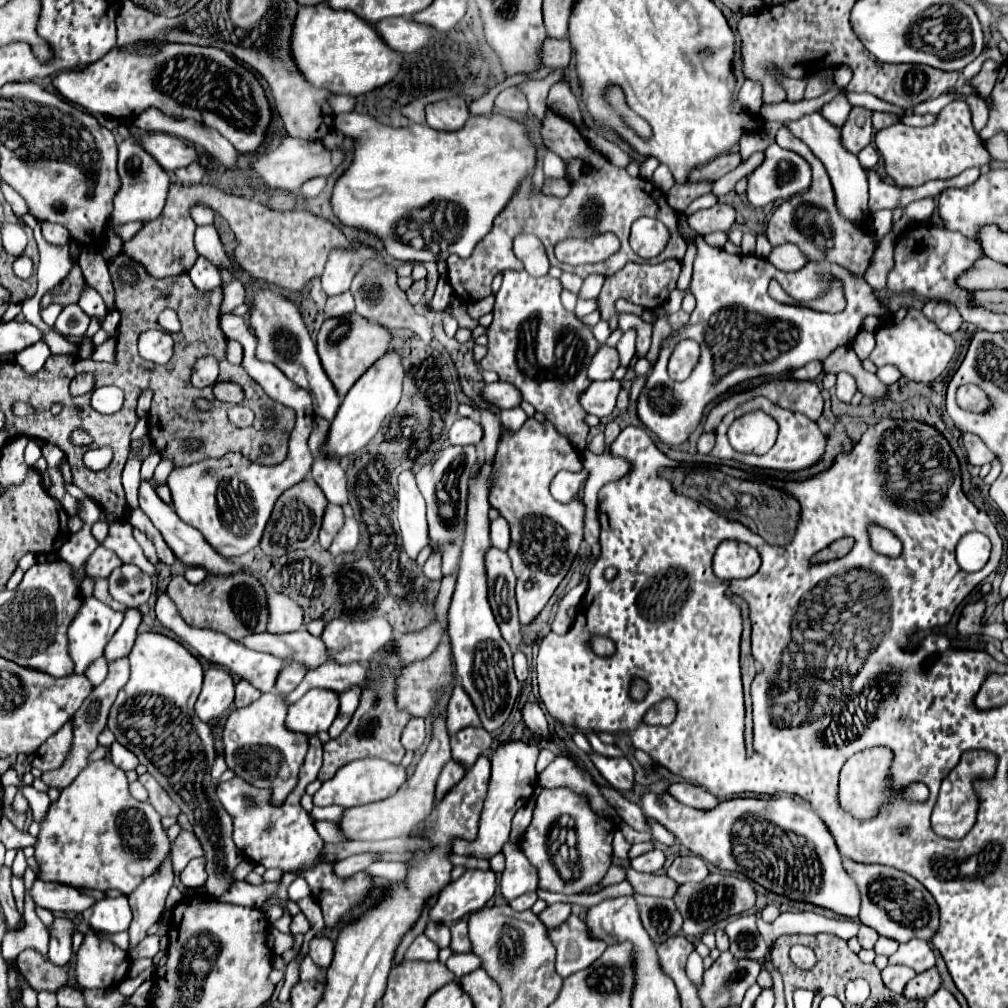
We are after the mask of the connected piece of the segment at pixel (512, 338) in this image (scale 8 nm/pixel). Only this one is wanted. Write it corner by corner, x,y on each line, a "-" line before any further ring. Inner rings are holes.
504,271
504,281
500,287
500,293
496,293
494,303
494,323
488,329
488,353
480,361
482,369
496,371
502,381
512,383
520,389
522,397
534,405
536,411
544,413
544,417
558,427
562,435
566,435
578,451
586,447
588,437
588,425
584,423
586,411
582,411
578,403
578,395
586,391
590,381
586,379
586,367
590,365
590,359
594,357
598,349
598,341
592,337
592,331
580,323
580,319
566,311
560,303
560,291
562,285
558,279
546,277
530,277
526,271

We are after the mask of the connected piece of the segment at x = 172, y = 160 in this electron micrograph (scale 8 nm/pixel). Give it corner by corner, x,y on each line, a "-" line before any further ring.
150,133
138,139
150,155
166,169
176,171
182,167
188,167
200,159
200,153
196,147
186,145
180,137
172,137
166,133

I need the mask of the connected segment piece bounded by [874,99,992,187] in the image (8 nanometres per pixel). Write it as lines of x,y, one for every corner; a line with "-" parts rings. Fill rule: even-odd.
962,99
946,105
934,125
912,127
899,122
878,131
874,143
896,187
918,187
930,179
952,179
968,167
982,167
992,161
984,141
972,127
970,105

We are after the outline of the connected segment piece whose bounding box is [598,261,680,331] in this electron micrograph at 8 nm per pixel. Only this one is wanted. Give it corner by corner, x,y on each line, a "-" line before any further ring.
664,261
658,265
638,265
638,263
626,263
626,267
622,271
618,271
614,277
606,279
602,293
598,295
598,311
602,315
604,321
610,323
610,331
618,329
618,311
614,307
614,303
618,299
626,299
634,305
640,305
644,309
656,309
660,305
664,305
664,301
668,299
670,291
676,287
676,279
680,275
680,263
678,261

